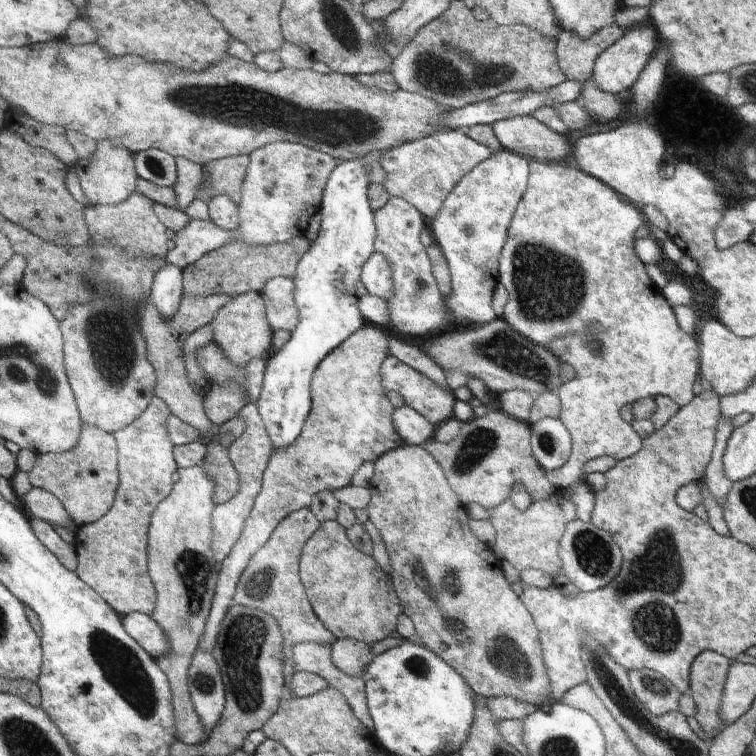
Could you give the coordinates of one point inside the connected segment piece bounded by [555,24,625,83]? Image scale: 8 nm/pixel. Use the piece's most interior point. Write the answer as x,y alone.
576,58

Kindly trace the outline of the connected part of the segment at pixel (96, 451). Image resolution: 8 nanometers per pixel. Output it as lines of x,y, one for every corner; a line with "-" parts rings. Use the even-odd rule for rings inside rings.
83,425
77,445
68,452
37,455
33,469
27,472
33,487
53,494
78,526
96,522
113,505
119,485
117,442
112,433
92,425

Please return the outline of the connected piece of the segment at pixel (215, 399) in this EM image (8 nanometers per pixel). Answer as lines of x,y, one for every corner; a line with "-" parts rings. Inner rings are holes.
228,381
224,385
212,385
203,396
206,416
214,426
236,417
246,402
243,388
235,381

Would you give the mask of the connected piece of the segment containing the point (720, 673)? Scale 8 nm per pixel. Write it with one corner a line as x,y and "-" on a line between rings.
714,651
701,652
691,664
689,685
696,705
694,718
706,732
708,746
721,728
726,725
720,714
724,683
734,660

